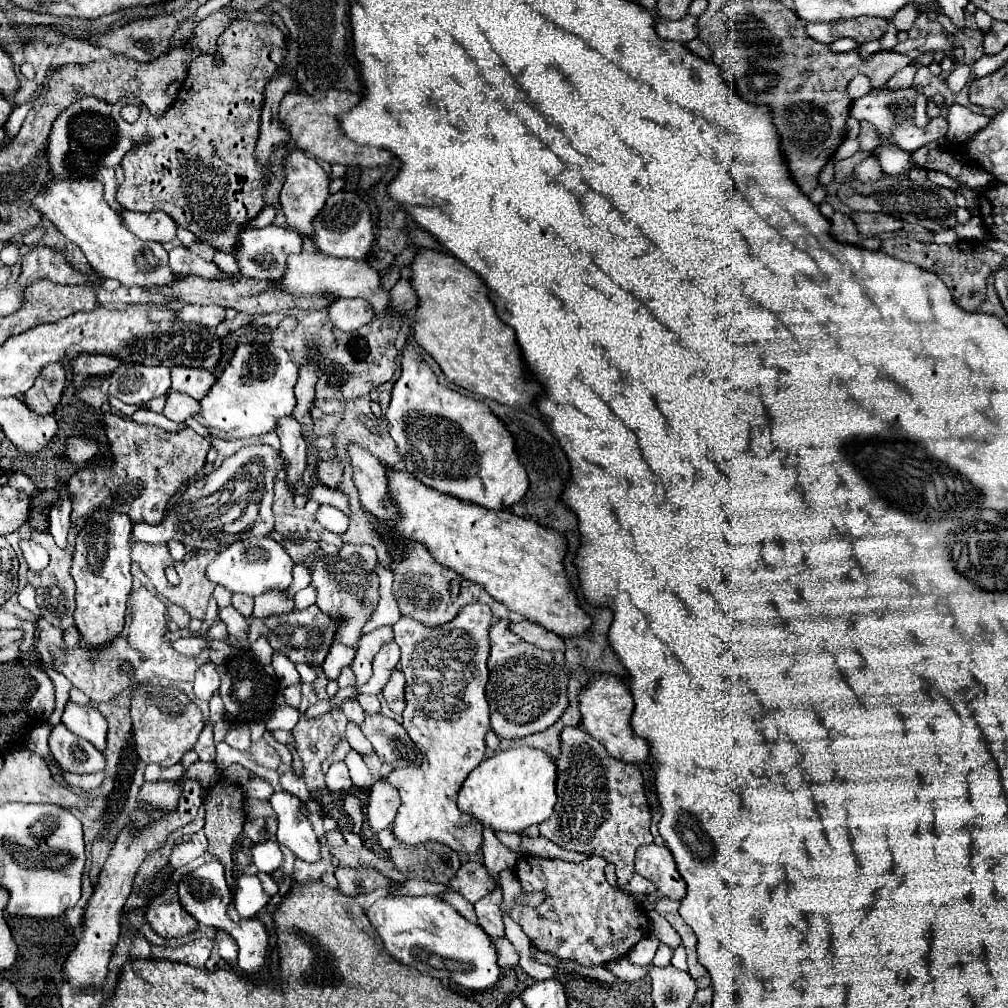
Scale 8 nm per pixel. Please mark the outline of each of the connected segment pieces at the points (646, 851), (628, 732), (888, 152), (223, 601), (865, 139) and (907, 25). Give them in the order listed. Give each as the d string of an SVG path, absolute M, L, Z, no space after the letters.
M641 846L635 858L635 872L651 880L659 894L671 900L681 900L685 896L685 882L675 866L675 858L667 846Z
M597 674L593 680L591 680L591 686L585 686L579 694L579 708L581 708L581 714L583 714L583 722L581 726L595 738L599 740L607 752L621 760L621 762L627 762L627 764L653 764L651 762L651 750L649 750L649 742L641 736L637 736L631 728L631 714L633 714L633 708L635 708L635 702L633 702L633 696L631 692L627 690L627 686L623 684L623 680L619 680L617 676L611 676L611 674Z
M883 144L879 148L879 162L885 174L903 174L911 162L911 154L901 150L897 144Z
M216 586L213 596L219 608L223 608L231 604L232 593L222 586Z
M861 122L861 134L859 134L859 144L863 152L873 152L879 146L879 132L873 124Z
M907 4L905 8L901 8L901 10L895 14L893 24L895 24L897 30L905 30L905 32L909 32L909 30L913 28L915 18L917 18L917 10L915 10L915 6L913 6L913 4Z

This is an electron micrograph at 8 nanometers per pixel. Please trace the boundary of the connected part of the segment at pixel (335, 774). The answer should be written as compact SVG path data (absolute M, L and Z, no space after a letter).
M333 762L325 774L325 782L329 790L337 790L337 792L349 792L353 788L351 778L349 778L349 770L343 762Z

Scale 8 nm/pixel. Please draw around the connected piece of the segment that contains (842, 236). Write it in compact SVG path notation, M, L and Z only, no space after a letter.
M835 212L833 218L831 218L831 236L837 240L837 242L849 242L849 244L859 244L859 232L855 230L855 224L851 218Z

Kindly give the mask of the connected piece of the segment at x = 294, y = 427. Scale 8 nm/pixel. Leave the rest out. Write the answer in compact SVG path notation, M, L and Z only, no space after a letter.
M293 416L279 418L277 436L281 440L283 458L287 458L287 486L292 493L293 482L303 482L306 468L306 442L301 436L301 428Z

